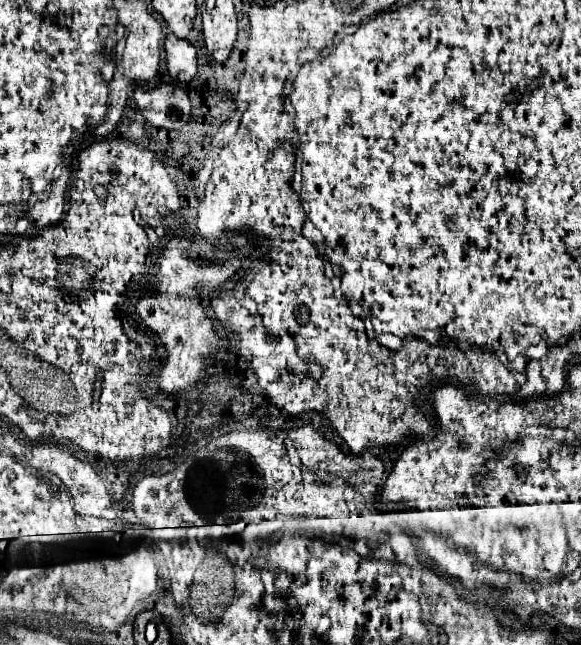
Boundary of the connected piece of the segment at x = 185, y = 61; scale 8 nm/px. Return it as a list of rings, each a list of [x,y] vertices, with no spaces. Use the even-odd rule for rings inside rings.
[[[168,34],[164,50],[168,58],[168,74],[178,82],[190,82],[196,76],[196,48],[188,40]]]

